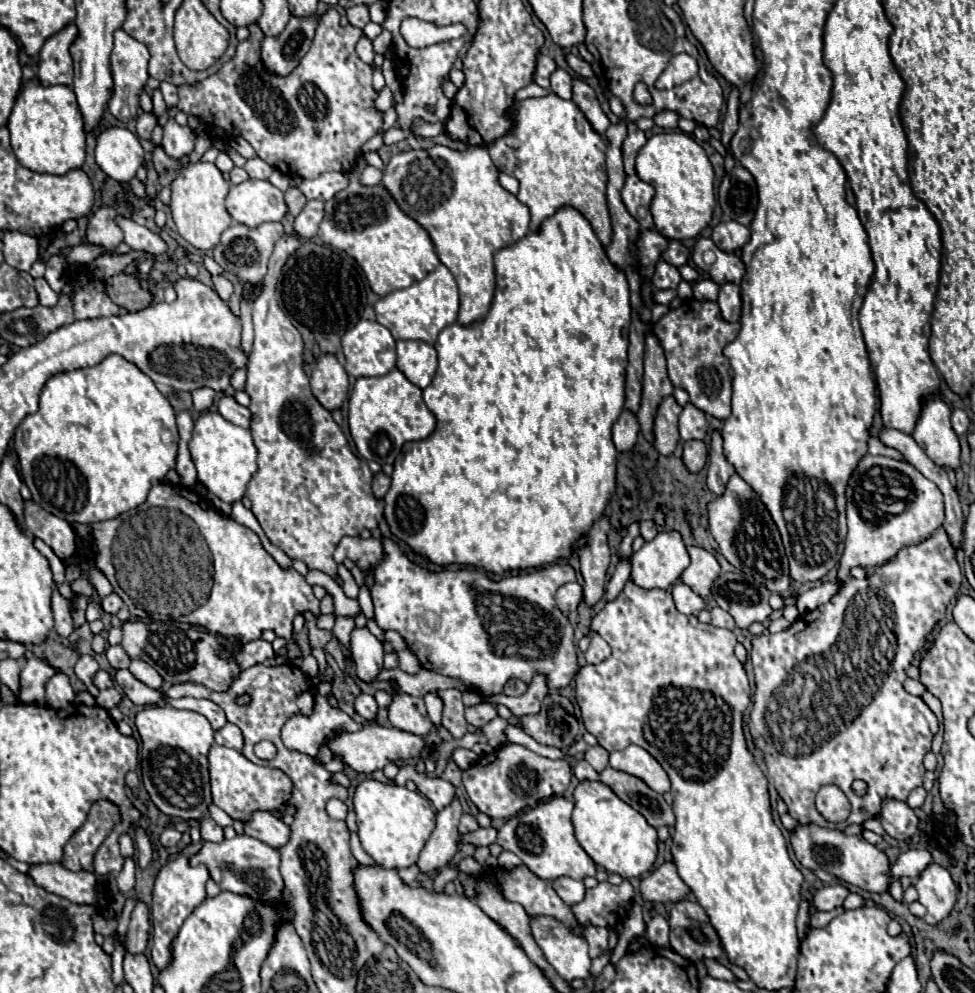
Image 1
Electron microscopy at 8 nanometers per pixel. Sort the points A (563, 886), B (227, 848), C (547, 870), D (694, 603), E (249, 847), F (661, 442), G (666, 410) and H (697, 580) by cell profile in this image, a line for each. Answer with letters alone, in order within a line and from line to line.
A
B E
C
D
F G
H

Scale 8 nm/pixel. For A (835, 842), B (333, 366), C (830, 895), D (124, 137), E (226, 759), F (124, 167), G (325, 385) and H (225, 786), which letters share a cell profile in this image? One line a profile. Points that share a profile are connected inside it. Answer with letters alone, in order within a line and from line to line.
A
B G
C
D F
E H

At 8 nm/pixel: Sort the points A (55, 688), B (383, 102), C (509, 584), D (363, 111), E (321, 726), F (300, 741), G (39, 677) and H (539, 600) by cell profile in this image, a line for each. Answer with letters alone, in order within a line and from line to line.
A
B
C H
D
E F
G

